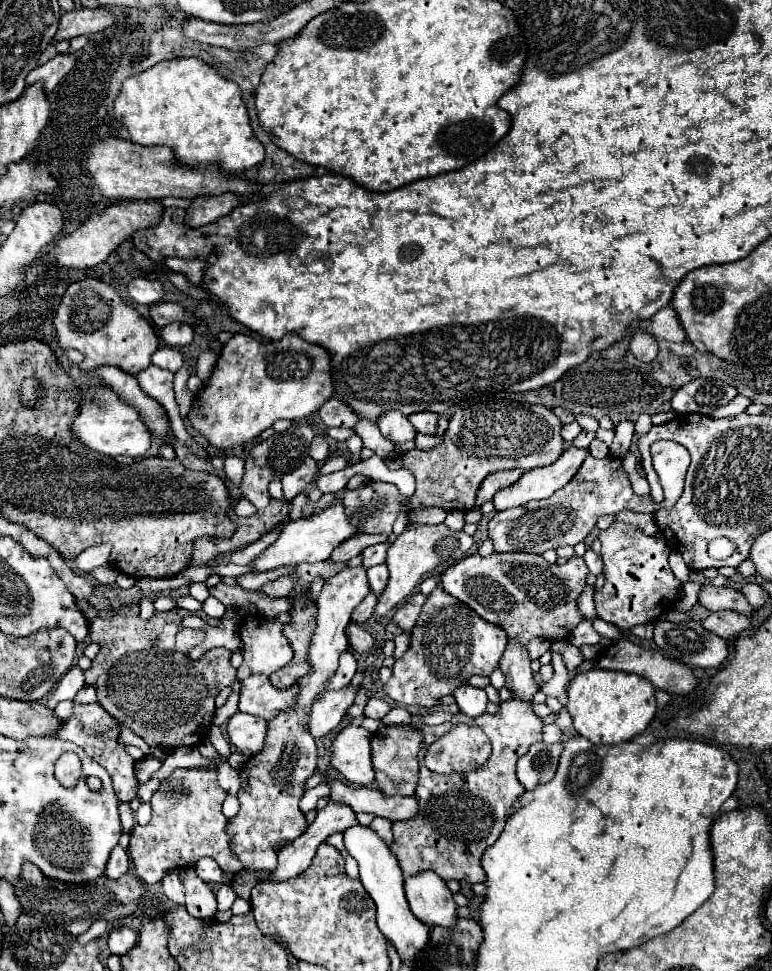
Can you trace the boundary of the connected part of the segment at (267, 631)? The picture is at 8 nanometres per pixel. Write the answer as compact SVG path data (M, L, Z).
M249 616L239 636L243 642L243 664L237 670L237 680L253 674L271 676L293 658L293 648L283 636L283 624L277 618L257 620L257 616Z

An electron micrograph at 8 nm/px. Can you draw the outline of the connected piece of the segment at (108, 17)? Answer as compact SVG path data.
M77 8L63 14L55 40L71 40L73 36L101 32L113 22L113 14L105 8Z

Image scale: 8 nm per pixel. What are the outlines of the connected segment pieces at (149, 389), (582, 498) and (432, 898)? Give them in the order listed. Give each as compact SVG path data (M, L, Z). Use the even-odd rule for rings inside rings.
M147 366L145 370L141 370L137 374L137 380L139 380L139 386L141 390L155 398L167 412L169 420L171 420L171 430L175 432L175 436L185 444L189 446L191 450L195 450L197 456L201 458L207 458L207 452L187 434L185 430L185 424L183 424L183 418L179 414L179 406L175 402L175 392L173 392L173 372L169 370L163 370L163 368L157 368L157 366Z
M587 454L585 462L571 478L571 482L557 490L551 498L533 500L521 508L495 512L495 516L489 520L489 538L495 544L495 552L543 554L547 550L557 550L565 544L575 546L583 542L585 536L595 528L599 516L617 514L621 510L653 514L657 506L649 502L649 496L637 496L633 492L621 458L593 458L591 454Z
M433 870L405 878L405 896L411 912L427 926L453 926L457 920L457 904Z

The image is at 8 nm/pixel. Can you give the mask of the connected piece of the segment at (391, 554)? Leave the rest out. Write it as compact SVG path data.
M413 524L409 530L405 530L403 534L397 536L397 540L389 546L387 550L387 568L389 568L389 582L385 586L385 590L381 592L377 606L373 610L373 616L383 618L387 616L395 606L399 606L401 602L405 602L405 598L411 594L411 590L427 576L435 570L435 566L445 564L445 562L459 562L461 558L465 558L463 554L467 554L467 550L471 548L473 538L469 534L465 534L463 530L453 532L449 530L445 524L437 524L437 526L429 526L429 524Z

